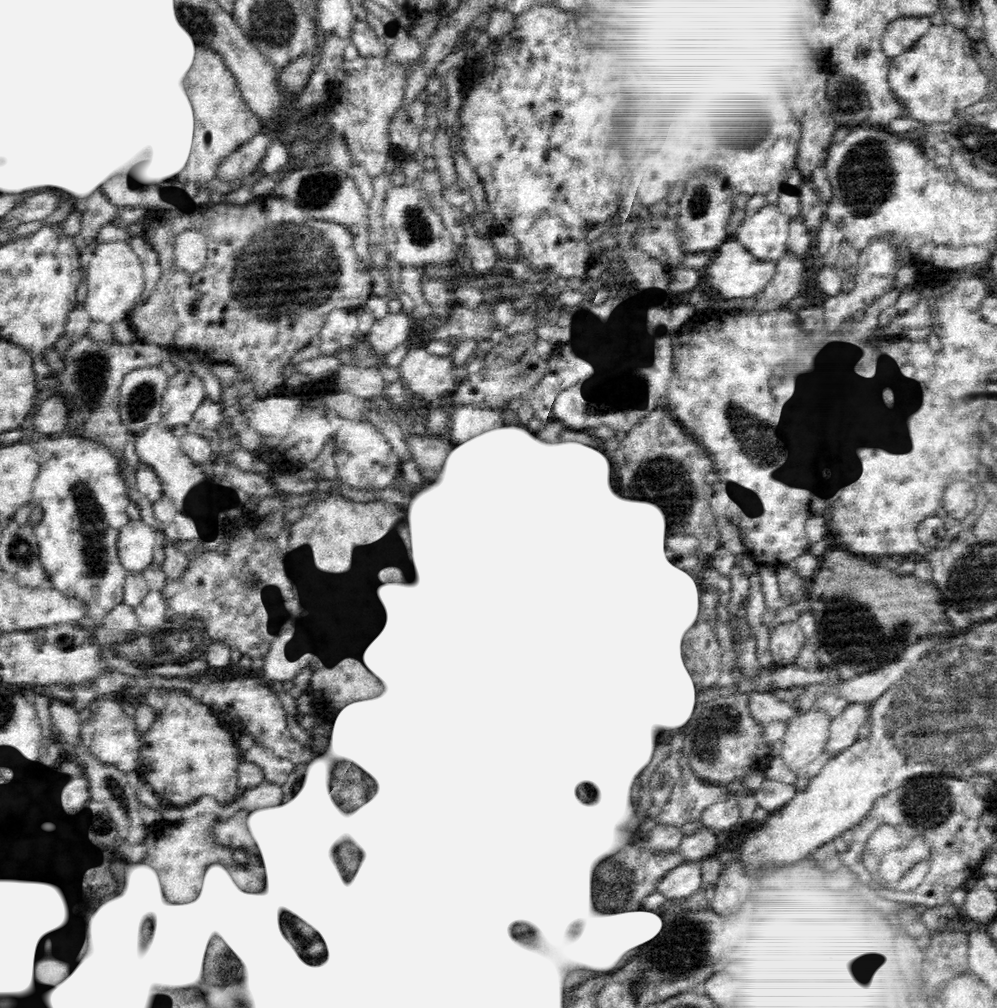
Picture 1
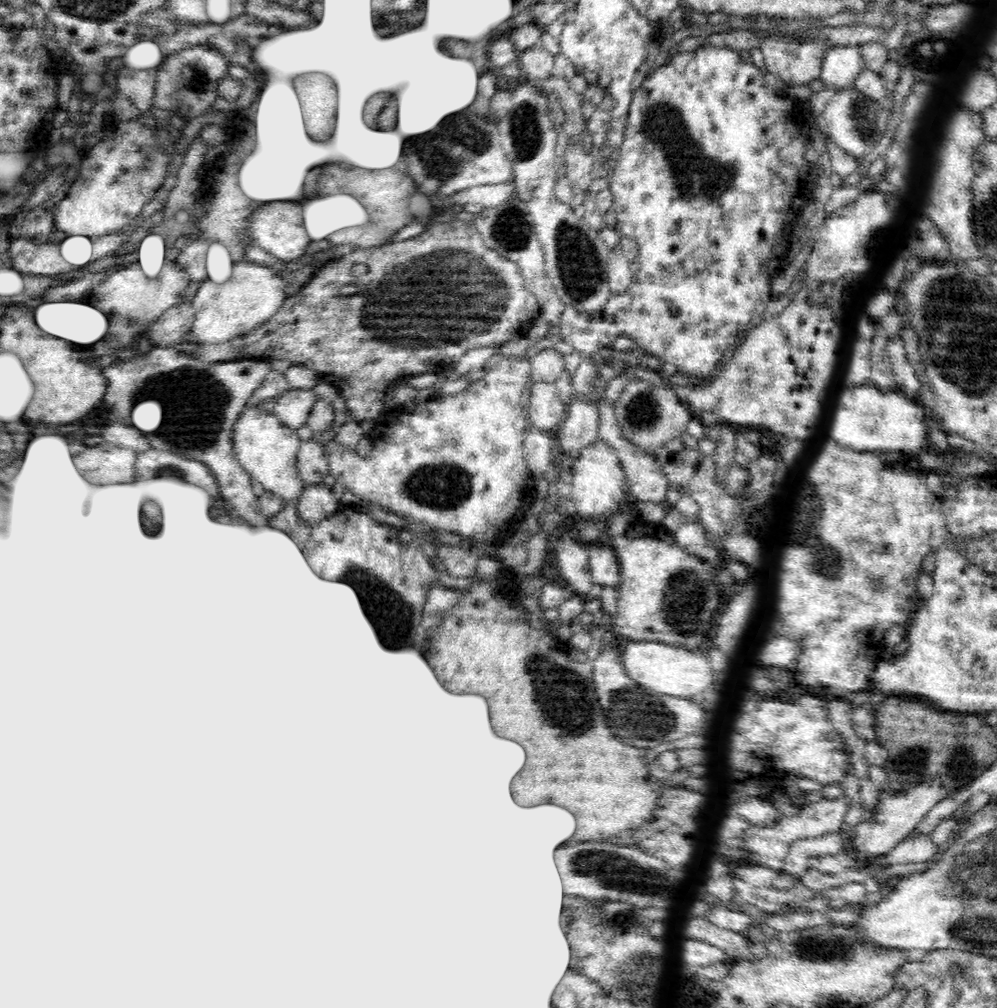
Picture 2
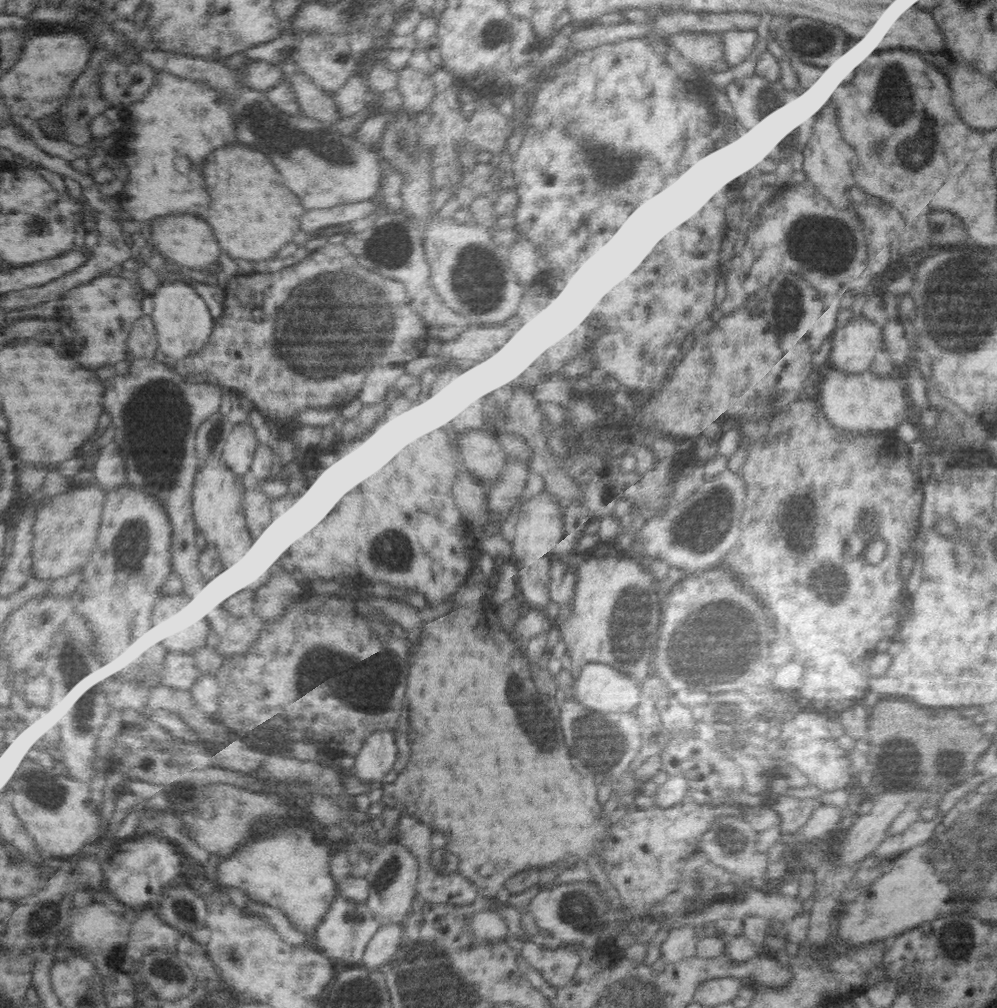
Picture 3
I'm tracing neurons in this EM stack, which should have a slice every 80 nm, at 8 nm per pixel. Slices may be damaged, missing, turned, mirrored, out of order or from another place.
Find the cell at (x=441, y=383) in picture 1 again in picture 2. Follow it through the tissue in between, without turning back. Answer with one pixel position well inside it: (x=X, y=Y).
(x=546, y=409)

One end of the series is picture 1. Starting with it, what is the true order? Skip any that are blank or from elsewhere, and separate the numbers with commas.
1, 3, 2

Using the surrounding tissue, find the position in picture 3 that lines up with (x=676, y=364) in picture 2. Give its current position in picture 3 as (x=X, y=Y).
(x=619, y=384)

